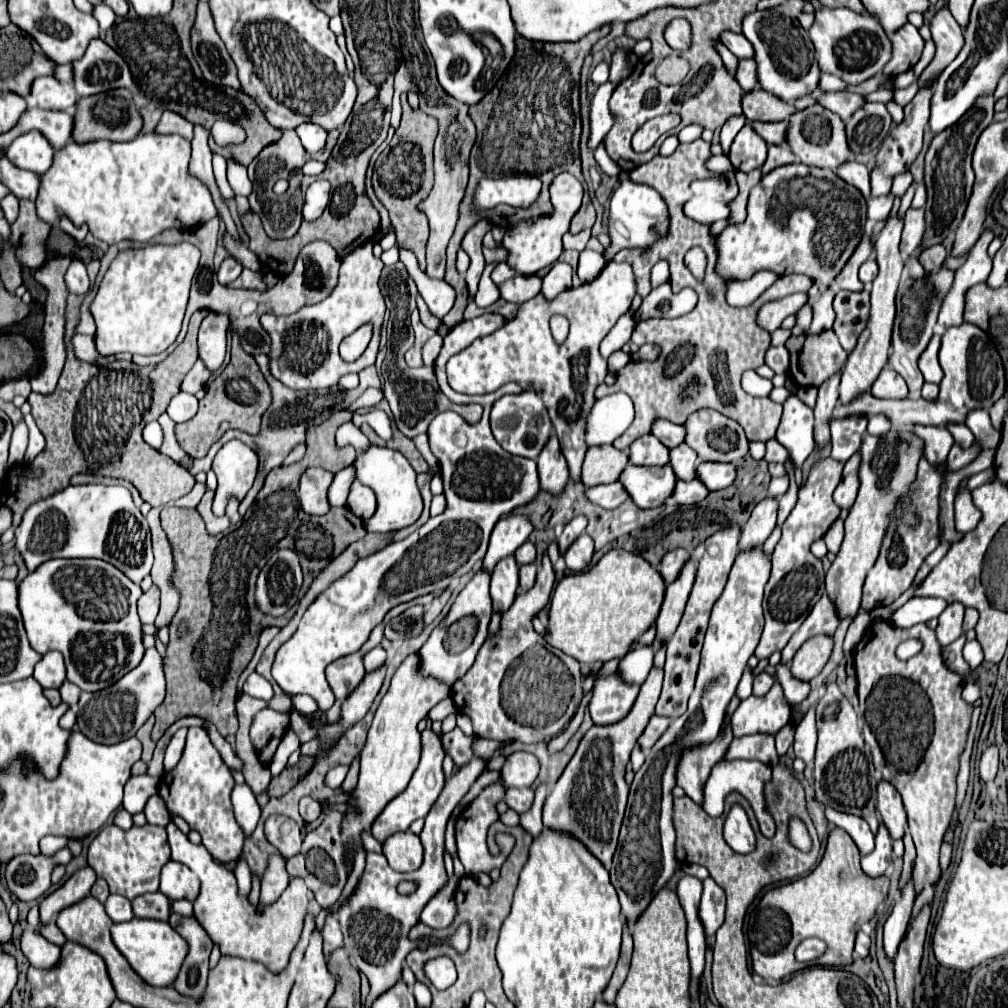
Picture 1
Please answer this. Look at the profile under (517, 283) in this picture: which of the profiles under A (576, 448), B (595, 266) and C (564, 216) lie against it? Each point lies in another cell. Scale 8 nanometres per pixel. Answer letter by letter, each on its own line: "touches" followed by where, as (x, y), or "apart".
A: touches (529, 298)
B: apart
C: touches (526, 275)

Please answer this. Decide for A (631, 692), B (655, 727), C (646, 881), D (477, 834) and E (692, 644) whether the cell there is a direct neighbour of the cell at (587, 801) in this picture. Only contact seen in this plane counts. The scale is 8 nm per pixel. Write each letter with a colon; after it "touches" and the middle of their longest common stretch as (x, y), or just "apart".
A: touches (625, 714)
B: touches (643, 730)
C: touches (620, 827)
D: apart
E: touches (660, 690)

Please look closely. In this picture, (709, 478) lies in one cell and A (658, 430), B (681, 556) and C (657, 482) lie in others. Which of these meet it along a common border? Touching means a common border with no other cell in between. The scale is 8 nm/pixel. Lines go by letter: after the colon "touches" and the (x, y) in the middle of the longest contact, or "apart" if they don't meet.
A: apart
B: apart
C: apart

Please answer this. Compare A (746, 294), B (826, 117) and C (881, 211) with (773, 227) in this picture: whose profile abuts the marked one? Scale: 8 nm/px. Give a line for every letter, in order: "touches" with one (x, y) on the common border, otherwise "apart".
A: touches (755, 273)
B: touches (815, 166)
C: touches (866, 211)

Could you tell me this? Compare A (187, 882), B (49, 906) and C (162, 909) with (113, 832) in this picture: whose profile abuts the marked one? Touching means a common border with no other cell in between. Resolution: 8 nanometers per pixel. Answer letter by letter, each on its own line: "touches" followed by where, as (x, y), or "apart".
A: touches (160, 874)
B: touches (93, 870)
C: touches (144, 893)

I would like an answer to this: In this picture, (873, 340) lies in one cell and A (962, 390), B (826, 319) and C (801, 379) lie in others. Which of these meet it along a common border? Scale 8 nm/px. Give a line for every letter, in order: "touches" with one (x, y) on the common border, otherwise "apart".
A: touches (854, 399)
B: apart
C: touches (844, 362)

